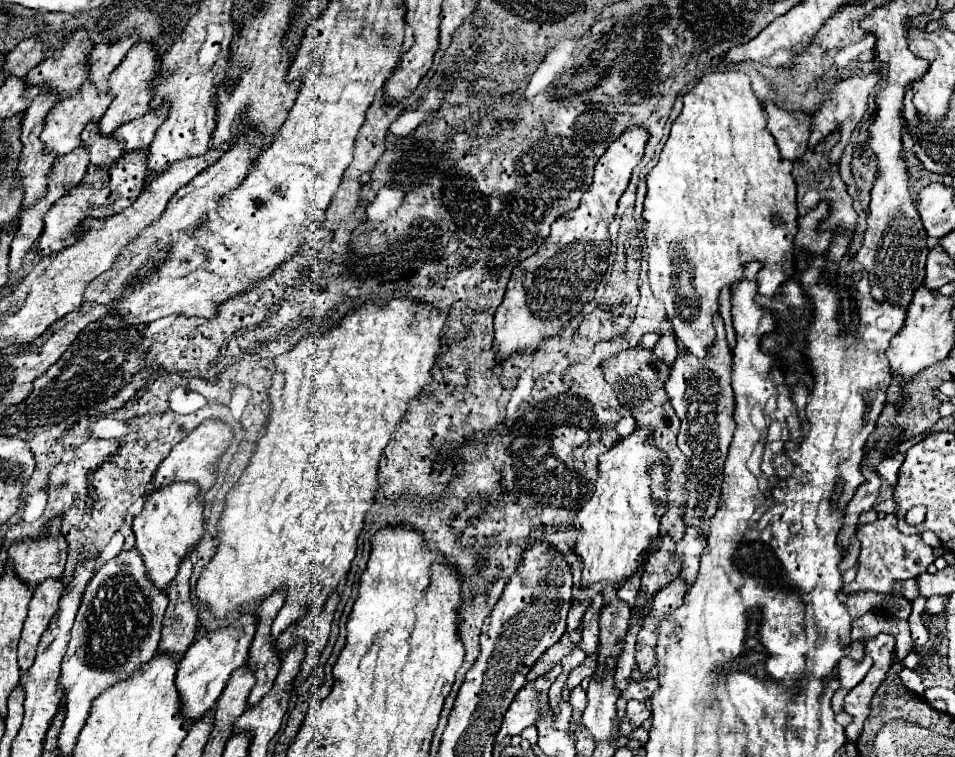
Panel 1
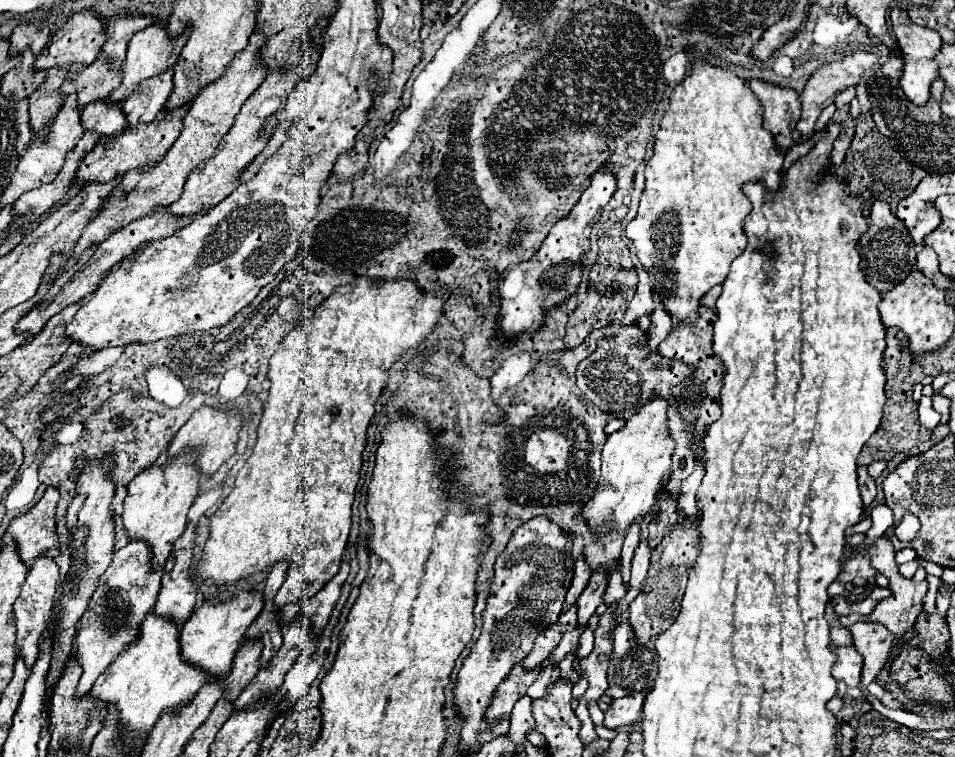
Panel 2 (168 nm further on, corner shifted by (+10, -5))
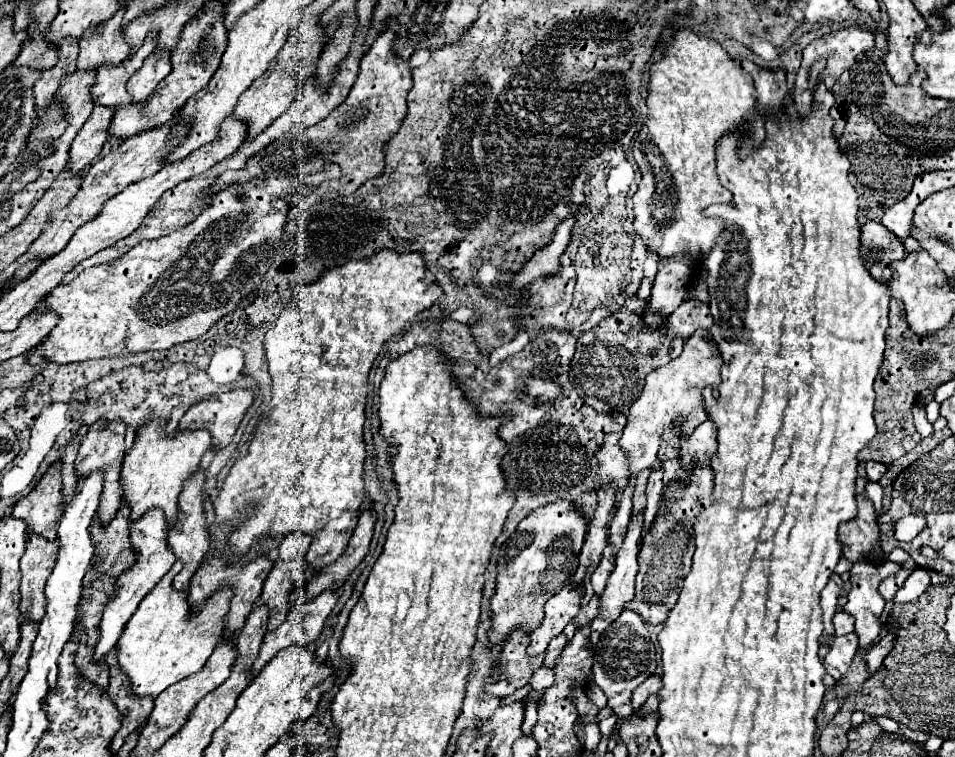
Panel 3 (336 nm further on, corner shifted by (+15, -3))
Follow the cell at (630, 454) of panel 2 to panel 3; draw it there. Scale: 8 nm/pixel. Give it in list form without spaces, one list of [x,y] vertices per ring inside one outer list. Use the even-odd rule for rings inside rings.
[[[695,331],[685,341],[685,347],[679,357],[675,357],[667,365],[647,375],[645,389],[641,397],[631,405],[629,417],[627,417],[629,421],[619,439],[619,445],[627,449],[629,475],[637,475],[643,469],[657,467],[657,451],[663,441],[661,439],[663,427],[669,425],[677,415],[685,417],[685,421],[681,423],[681,431],[687,431],[687,433],[691,433],[691,429],[695,429],[697,423],[701,423],[707,417],[703,409],[703,389],[707,385],[717,385],[721,365],[723,365],[721,353],[715,347],[715,341],[711,339],[709,331]]]

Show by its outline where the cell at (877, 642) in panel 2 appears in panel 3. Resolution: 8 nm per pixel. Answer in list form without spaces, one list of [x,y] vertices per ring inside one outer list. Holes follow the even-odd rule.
[[[883,557],[881,561],[873,561],[873,559],[861,559],[857,563],[853,563],[851,567],[851,591],[847,595],[847,603],[845,603],[845,613],[853,615],[855,617],[855,633],[859,637],[859,645],[863,649],[869,647],[869,643],[873,643],[877,637],[879,637],[879,631],[881,631],[881,623],[879,623],[879,615],[883,613],[883,607],[885,607],[885,599],[879,595],[879,583],[887,577],[898,573],[902,569],[902,566],[889,561],[887,557]]]

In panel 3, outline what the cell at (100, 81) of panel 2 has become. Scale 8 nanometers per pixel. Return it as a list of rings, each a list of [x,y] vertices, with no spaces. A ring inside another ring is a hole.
[[[121,7],[111,19],[91,27],[79,41],[79,59],[77,69],[99,69],[103,63],[117,65],[123,63],[131,55],[131,45],[123,37],[121,19],[125,15],[125,7]]]

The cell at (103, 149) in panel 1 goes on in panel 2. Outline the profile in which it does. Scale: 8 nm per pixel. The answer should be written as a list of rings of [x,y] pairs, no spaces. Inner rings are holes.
[[[96,101],[94,105],[86,105],[82,111],[80,125],[86,131],[96,131],[100,137],[116,137],[126,129],[126,117],[122,117],[122,109],[116,105],[106,105],[106,101]]]

